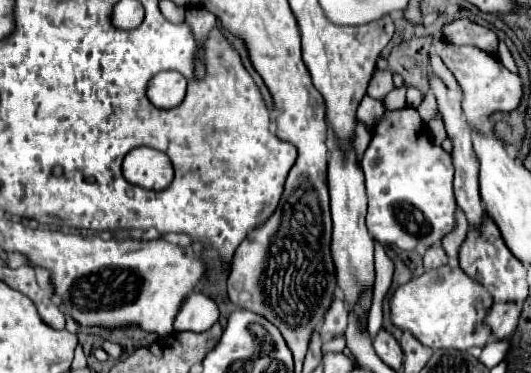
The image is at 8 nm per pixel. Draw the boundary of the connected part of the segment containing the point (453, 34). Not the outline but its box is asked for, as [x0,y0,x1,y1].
[443,17,497,57]

